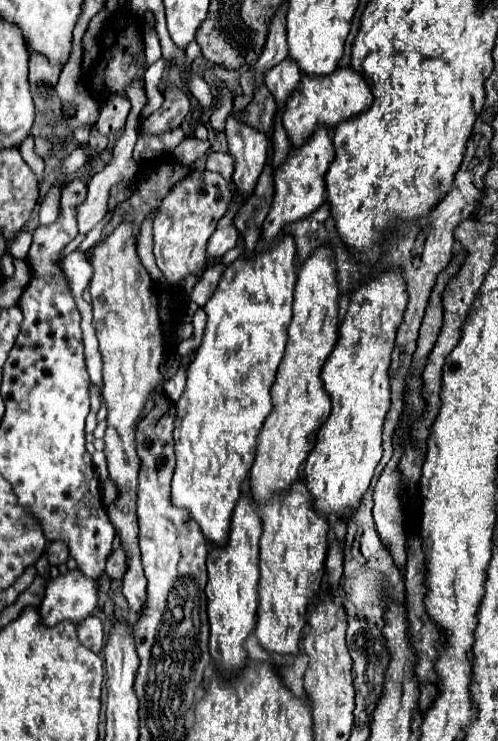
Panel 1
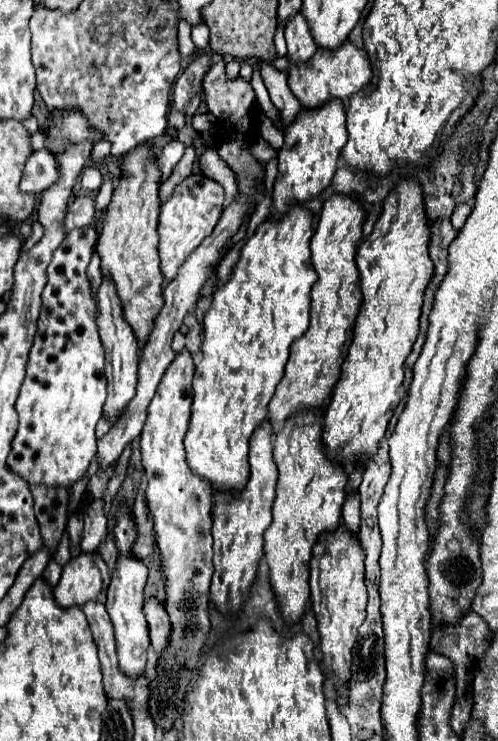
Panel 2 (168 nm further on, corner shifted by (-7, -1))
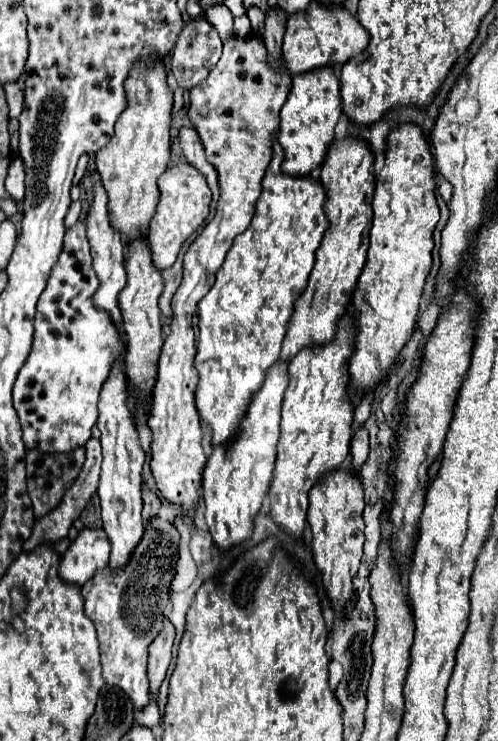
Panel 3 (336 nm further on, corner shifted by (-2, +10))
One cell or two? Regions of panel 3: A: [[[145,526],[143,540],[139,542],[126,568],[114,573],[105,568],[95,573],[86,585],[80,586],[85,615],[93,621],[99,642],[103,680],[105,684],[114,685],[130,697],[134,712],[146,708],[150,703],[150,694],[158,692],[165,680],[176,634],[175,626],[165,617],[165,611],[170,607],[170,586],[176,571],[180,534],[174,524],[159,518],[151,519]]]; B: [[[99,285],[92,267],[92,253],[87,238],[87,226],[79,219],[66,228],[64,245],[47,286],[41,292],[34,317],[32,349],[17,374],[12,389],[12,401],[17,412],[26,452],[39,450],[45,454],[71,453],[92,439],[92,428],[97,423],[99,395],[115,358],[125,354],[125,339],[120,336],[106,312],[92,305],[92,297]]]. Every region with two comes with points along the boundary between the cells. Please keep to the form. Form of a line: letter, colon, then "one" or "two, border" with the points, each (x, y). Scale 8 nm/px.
A: two, border (164, 616), (162, 627), (147, 646), (147, 678), (150, 693)
B: one

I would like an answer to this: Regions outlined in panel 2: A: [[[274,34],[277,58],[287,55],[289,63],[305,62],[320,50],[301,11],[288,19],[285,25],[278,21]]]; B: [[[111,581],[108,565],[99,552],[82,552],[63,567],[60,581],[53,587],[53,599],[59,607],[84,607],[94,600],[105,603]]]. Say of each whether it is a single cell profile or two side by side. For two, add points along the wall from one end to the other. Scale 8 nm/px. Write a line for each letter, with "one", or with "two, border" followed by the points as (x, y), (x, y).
A: two, border (284, 25), (285, 40), (287, 54)
B: one

